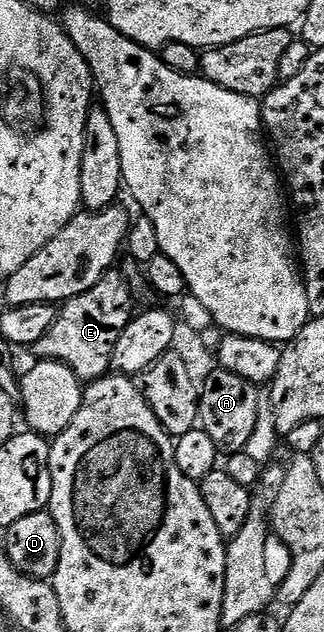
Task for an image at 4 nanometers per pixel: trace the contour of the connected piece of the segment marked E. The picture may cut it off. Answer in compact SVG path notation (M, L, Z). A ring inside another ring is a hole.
M111 269L87 293L79 293L79 297L71 297L67 302L60 304L57 320L47 334L31 349L38 360L61 362L75 373L82 384L94 383L110 374L113 362L115 341L119 341L119 333L127 329L133 319L133 291L129 283L117 272Z

